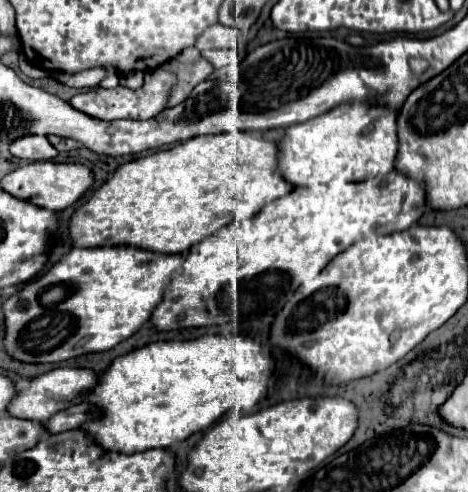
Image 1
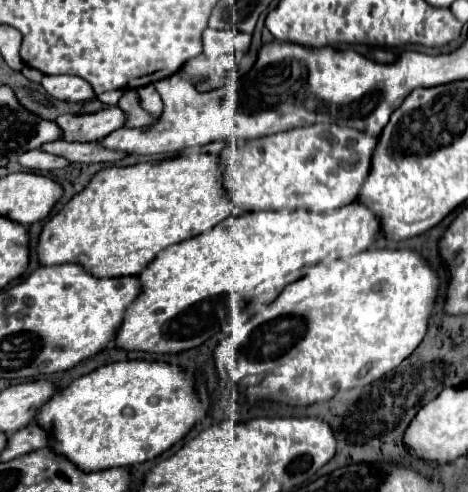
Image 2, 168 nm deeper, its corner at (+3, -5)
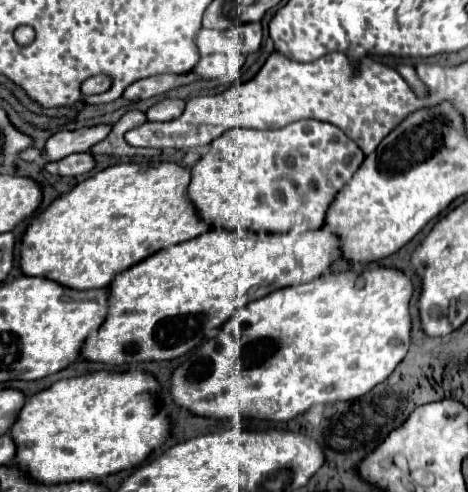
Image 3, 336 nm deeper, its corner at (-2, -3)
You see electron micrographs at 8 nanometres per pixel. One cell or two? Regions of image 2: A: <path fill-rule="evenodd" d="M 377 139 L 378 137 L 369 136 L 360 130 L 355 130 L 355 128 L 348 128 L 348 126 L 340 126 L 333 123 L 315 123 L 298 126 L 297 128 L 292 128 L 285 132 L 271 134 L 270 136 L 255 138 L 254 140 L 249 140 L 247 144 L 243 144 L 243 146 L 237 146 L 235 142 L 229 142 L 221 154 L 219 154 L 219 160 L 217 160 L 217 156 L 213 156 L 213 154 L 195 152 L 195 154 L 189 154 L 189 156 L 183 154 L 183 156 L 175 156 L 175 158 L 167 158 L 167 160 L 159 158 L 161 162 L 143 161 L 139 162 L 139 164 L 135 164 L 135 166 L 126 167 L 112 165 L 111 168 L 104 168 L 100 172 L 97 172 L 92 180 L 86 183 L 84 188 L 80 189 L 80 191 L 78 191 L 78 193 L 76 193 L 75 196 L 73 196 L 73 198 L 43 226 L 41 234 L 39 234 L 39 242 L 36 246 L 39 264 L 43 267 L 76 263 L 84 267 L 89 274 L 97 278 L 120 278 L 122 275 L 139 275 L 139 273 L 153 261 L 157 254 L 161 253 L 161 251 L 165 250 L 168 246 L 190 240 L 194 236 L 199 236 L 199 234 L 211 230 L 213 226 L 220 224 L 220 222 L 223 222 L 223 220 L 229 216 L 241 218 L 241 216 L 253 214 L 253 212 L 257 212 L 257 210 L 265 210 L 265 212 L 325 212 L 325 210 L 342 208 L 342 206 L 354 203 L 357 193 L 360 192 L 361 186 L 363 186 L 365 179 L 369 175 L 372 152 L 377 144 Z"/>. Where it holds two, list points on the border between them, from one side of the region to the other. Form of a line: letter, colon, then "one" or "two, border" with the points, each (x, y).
A: two, border (219, 159), (220, 181), (226, 195), (238, 208), (252, 212)

